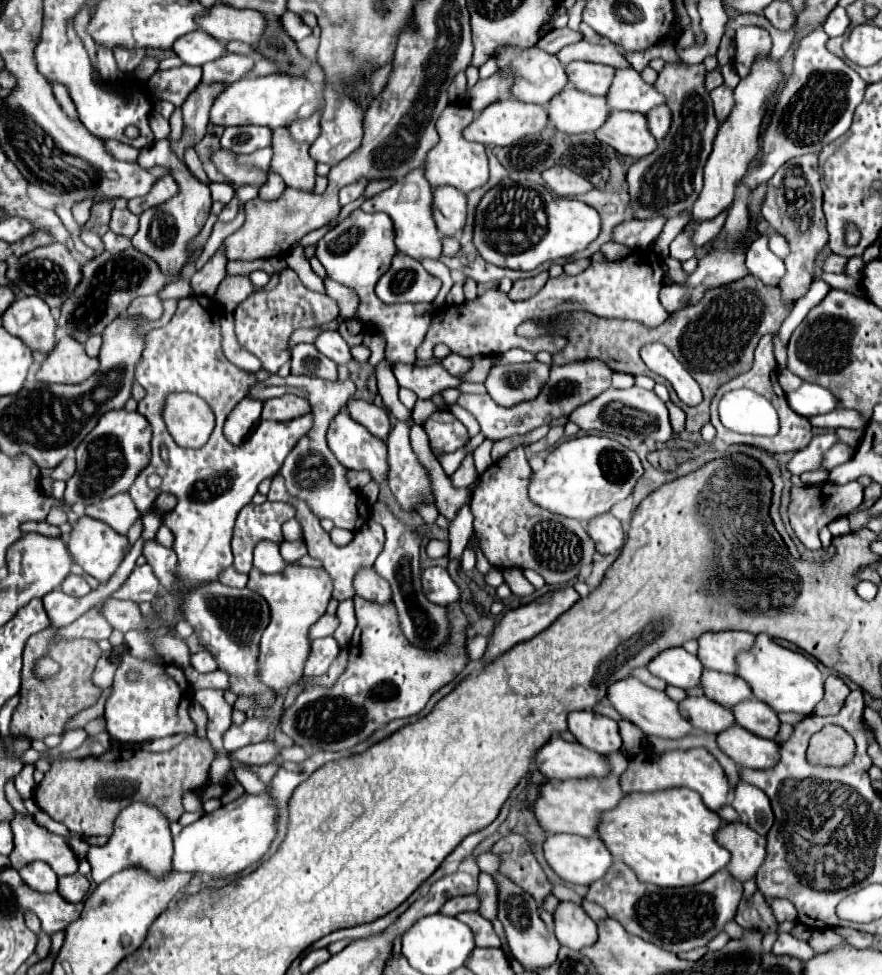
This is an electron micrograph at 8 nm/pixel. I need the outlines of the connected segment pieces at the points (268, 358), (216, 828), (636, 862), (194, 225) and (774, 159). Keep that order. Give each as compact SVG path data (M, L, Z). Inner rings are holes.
M290 268L280 272L280 284L270 292L254 292L242 304L238 304L234 318L236 318L236 336L242 348L250 350L262 360L262 366L276 374L278 368L290 362L290 334L296 328L314 328L326 322L336 320L340 314L338 304L324 294L308 290L298 274Z
M270 792L262 796L242 794L230 804L220 806L218 810L204 814L190 826L174 836L174 858L172 866L182 872L194 872L196 876L210 874L214 878L228 878L240 874L244 868L260 860L278 830L278 808Z
M660 790L660 794L628 794L628 798L624 798L616 810L600 814L600 826L596 830L610 854L614 858L622 858L622 862L634 870L640 882L656 884L660 888L678 888L700 884L730 862L730 852L718 846L714 840L714 832L720 826L720 816L708 810L694 790Z
M156 140L152 146L146 146L144 150L140 150L138 164L146 170L154 168L154 166L164 166L176 180L178 192L176 192L176 198L170 198L168 202L162 202L162 206L152 206L140 214L140 228L132 236L132 246L138 248L140 252L144 252L146 256L154 258L164 272L176 274L188 258L188 252L184 252L186 244L202 230L202 226L210 214L210 206L212 206L210 188L206 182L200 182L188 170L184 160L180 160L170 150L170 140Z
M818 28L800 42L794 58L794 74L782 90L772 120L764 130L762 162L756 162L756 168L744 176L750 188L768 182L784 162L810 152L820 154L822 146L848 132L852 114L864 98L866 82L842 58L826 50L826 40L826 32Z

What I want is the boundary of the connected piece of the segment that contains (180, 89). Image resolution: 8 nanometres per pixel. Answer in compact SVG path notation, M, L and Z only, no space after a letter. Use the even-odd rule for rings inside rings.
M184 64L172 70L158 70L148 80L148 88L152 96L160 100L168 100L174 106L182 106L186 96L198 86L200 78L202 78L202 70L198 66Z

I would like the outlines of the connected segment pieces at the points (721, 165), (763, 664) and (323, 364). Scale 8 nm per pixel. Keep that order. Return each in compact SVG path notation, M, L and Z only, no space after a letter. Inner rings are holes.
M762 56L752 66L750 76L744 78L736 86L738 96L734 96L734 100L736 100L734 110L728 116L728 120L720 126L718 136L714 140L714 150L704 166L704 188L692 208L694 222L712 220L714 216L718 216L722 210L726 210L734 202L736 182L746 174L748 162L754 160L758 154L758 134L760 134L760 124L762 124L764 112L766 112L766 102L768 102L770 94L776 90L778 82L780 82L778 62L770 62L770 56Z
M758 634L752 650L742 650L736 656L736 666L736 674L752 686L754 696L766 702L774 712L798 712L808 716L824 696L824 678L812 659L802 652L792 652L776 644L766 634Z
M298 344L292 348L292 374L338 380L338 364L320 354L314 344Z

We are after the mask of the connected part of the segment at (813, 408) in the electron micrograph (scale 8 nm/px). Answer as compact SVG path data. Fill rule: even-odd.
M804 382L798 390L790 392L786 398L788 398L790 408L800 416L826 414L830 410L836 410L838 406L838 400L834 398L832 392L824 390L822 386L808 384L808 382Z

